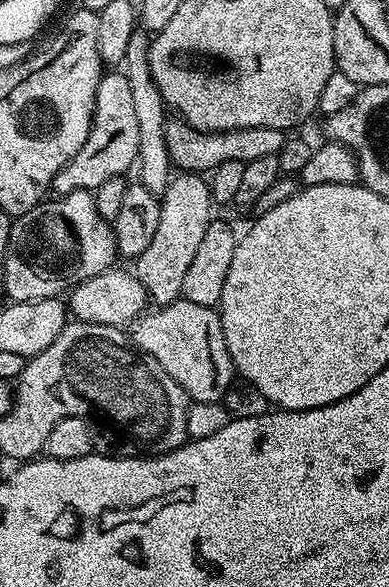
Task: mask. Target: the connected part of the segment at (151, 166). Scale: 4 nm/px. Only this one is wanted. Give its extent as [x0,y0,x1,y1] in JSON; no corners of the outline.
[122,28,173,196]

